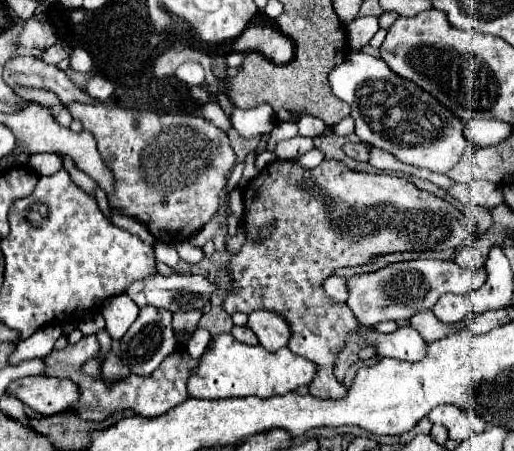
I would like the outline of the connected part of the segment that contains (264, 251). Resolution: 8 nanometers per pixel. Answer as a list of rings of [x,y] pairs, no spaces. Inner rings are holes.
[[[294,160],[272,162],[244,190],[244,226],[248,240],[230,260],[236,284],[232,294],[224,300],[224,310],[230,316],[234,312],[250,314],[254,310],[272,310],[280,314],[290,326],[288,348],[318,364],[318,374],[310,384],[310,394],[318,398],[344,398],[348,394],[348,388],[334,378],[332,364],[338,350],[344,346],[346,330],[354,330],[356,320],[346,304],[336,304],[322,292],[322,280],[332,276],[332,270],[336,268],[366,264],[372,256],[386,252],[456,250],[476,228],[474,220],[470,220],[462,210],[432,192],[418,190],[404,178],[390,174],[362,174],[336,160],[324,160],[314,170],[304,170]],[[266,224],[274,224],[276,228],[264,242],[256,244],[254,238],[258,236],[258,228]]]

